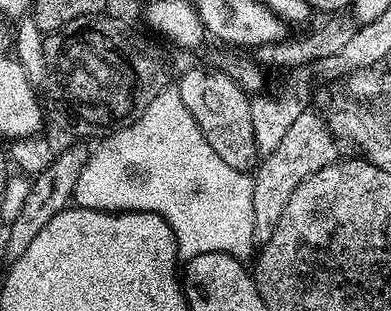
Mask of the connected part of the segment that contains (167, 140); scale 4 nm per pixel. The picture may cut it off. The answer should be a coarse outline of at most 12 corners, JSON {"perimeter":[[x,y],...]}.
{"perimeter":[[178,89],[88,153],[78,209],[159,214],[183,260],[243,260],[252,175]]}

